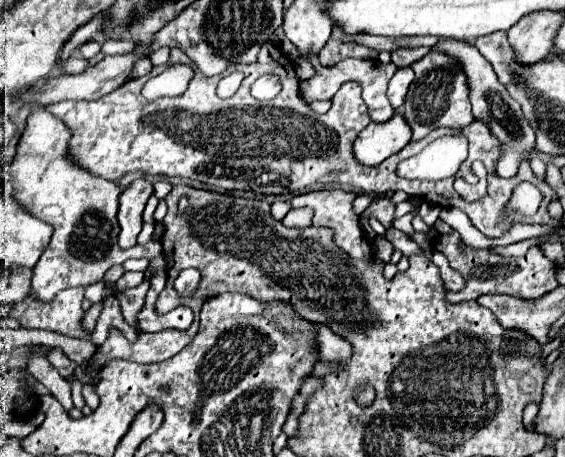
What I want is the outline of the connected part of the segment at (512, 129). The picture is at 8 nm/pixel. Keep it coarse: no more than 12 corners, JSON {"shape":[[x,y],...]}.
{"shape":[[441,38],[431,50],[459,62],[473,116],[505,146],[497,174],[515,176],[535,150],[535,132],[467,40]]}

